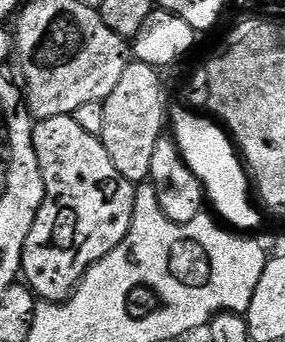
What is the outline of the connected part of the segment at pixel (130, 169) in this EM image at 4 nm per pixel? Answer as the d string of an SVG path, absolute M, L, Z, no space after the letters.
M131 61L123 69L123 77L119 77L119 85L115 85L104 101L101 140L107 153L111 153L111 161L115 161L115 169L119 169L119 173L123 173L123 177L135 185L148 180L155 145L159 145L167 131L167 95L165 99L161 75L158 68Z

